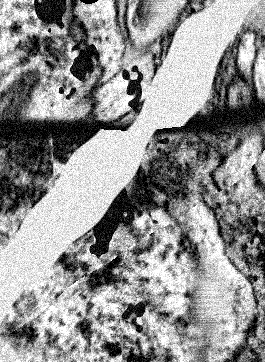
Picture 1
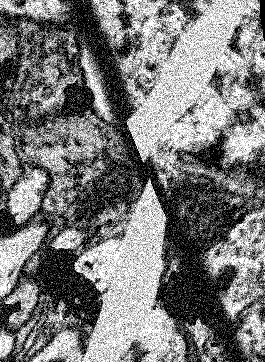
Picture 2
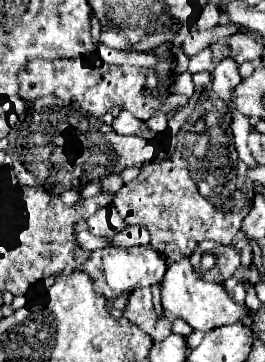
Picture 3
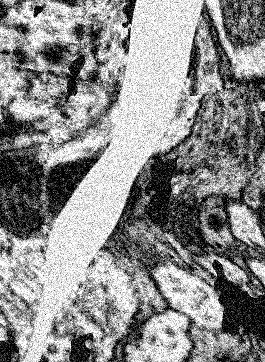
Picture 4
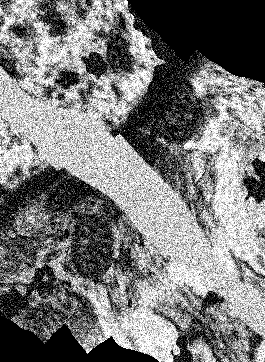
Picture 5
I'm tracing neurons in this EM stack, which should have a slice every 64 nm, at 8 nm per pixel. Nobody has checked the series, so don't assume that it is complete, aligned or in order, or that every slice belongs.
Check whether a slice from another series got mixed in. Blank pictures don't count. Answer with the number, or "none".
3

